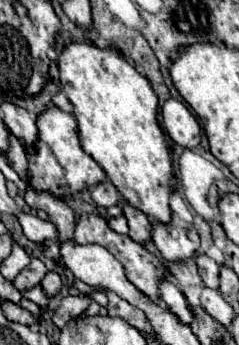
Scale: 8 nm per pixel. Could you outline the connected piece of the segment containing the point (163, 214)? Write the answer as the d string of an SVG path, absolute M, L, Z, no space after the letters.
M70 43L64 47L58 59L60 83L66 91L70 103L74 105L74 117L78 121L78 133L82 149L106 171L108 179L114 183L118 193L136 209L146 213L150 219L160 223L170 223L170 195L172 195L172 157L166 145L164 131L158 123L158 97L148 83L122 55L116 51L100 49L90 43Z

